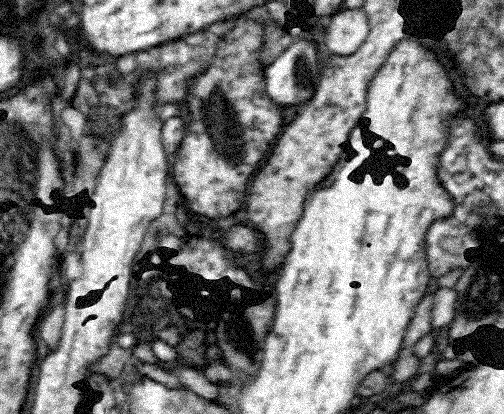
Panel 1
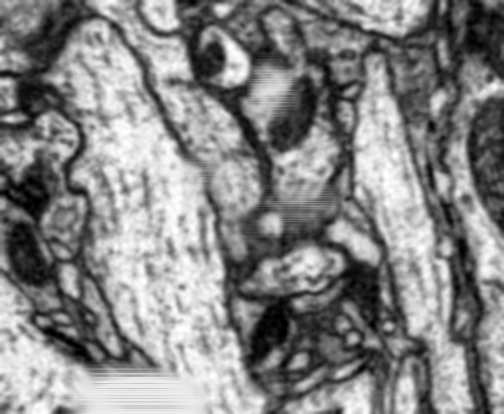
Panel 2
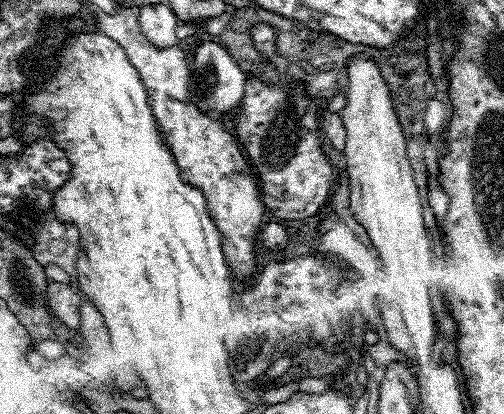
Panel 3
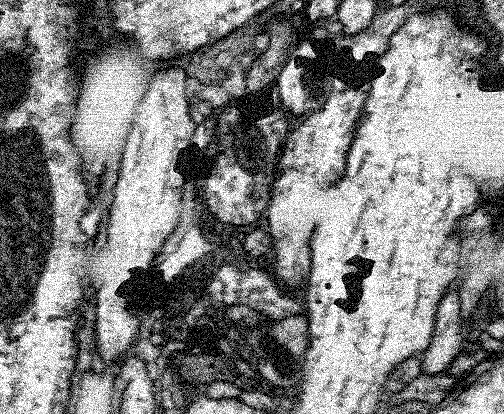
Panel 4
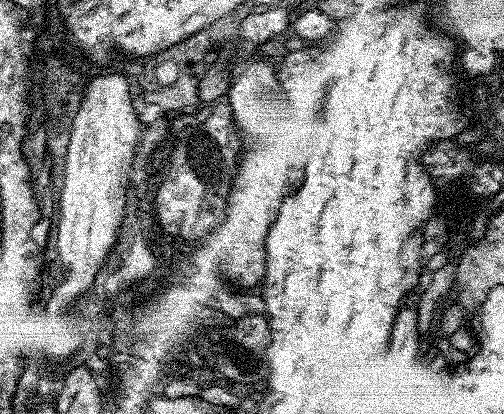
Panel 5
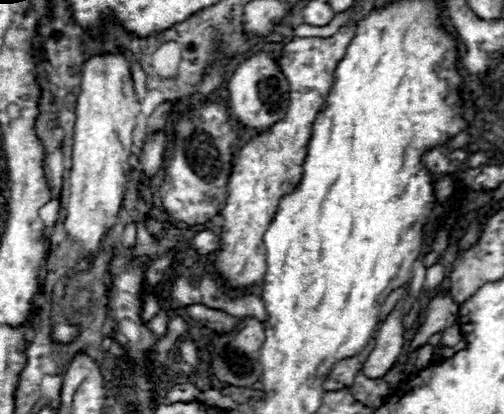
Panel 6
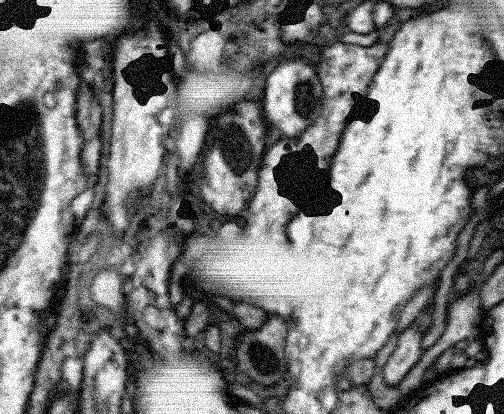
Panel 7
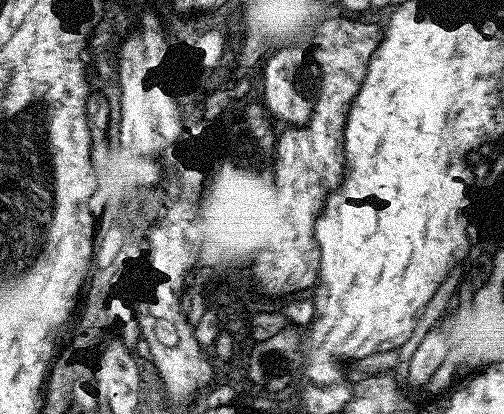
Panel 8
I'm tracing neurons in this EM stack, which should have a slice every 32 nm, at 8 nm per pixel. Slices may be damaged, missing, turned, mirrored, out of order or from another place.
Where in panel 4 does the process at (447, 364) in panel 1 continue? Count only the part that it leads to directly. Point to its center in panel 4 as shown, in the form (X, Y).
(491, 346)

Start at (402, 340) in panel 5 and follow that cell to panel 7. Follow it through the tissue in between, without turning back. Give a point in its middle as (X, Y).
(409, 350)

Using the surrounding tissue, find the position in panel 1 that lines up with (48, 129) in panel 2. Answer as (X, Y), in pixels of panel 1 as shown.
(472, 161)

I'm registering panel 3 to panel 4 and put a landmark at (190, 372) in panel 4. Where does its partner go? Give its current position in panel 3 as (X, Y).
(338, 369)

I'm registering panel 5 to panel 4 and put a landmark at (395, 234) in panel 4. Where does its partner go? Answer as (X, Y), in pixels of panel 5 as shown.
(350, 238)

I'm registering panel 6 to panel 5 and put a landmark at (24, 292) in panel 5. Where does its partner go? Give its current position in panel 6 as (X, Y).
(28, 278)

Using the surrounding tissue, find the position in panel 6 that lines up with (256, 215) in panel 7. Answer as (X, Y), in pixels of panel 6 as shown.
(231, 222)

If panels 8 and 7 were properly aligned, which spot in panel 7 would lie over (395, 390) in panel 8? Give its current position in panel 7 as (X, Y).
(371, 396)

